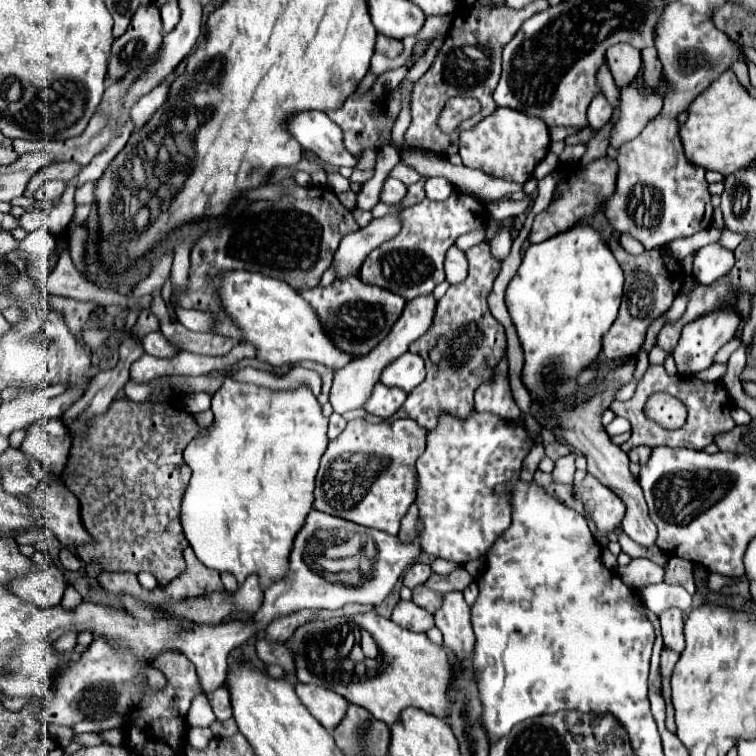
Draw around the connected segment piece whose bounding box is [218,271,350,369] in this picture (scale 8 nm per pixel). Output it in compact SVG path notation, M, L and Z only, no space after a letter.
M228 271L220 275L220 305L226 311L226 315L232 319L232 323L240 329L242 337L240 343L250 343L256 349L256 359L262 363L270 363L274 367L284 363L300 363L300 361L316 361L326 367L340 369L344 367L350 357L346 353L340 353L334 343L326 337L322 331L322 325L316 317L316 313L310 309L310 305L284 281L266 277L262 273L250 273L250 271Z

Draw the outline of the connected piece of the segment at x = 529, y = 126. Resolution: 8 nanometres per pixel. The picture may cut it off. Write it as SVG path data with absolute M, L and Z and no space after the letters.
M498 107L492 115L484 117L480 125L460 133L458 153L466 167L480 169L514 183L526 183L528 177L532 177L534 167L546 157L548 145L550 135L546 123L520 111Z

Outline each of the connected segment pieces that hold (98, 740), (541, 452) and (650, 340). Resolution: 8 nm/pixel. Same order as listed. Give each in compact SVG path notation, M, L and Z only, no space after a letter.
M83 733L76 735L73 742L79 743L85 747L97 746L105 743L100 735L96 733Z
M535 444L530 450L527 457L524 459L523 467L525 467L525 473L520 473L520 479L523 481L531 481L534 473L538 469L538 465L542 458L545 456L545 449L541 444Z
M658 317L658 319L650 325L650 329L648 329L648 333L646 333L646 341L644 341L644 347L646 347L648 351L656 345L656 335L658 335L658 331L662 329L662 325L664 325L664 317Z

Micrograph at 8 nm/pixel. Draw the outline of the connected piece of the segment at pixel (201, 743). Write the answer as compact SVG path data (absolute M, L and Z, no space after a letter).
M190 727L187 738L188 743L195 749L204 749L214 737L209 727Z

